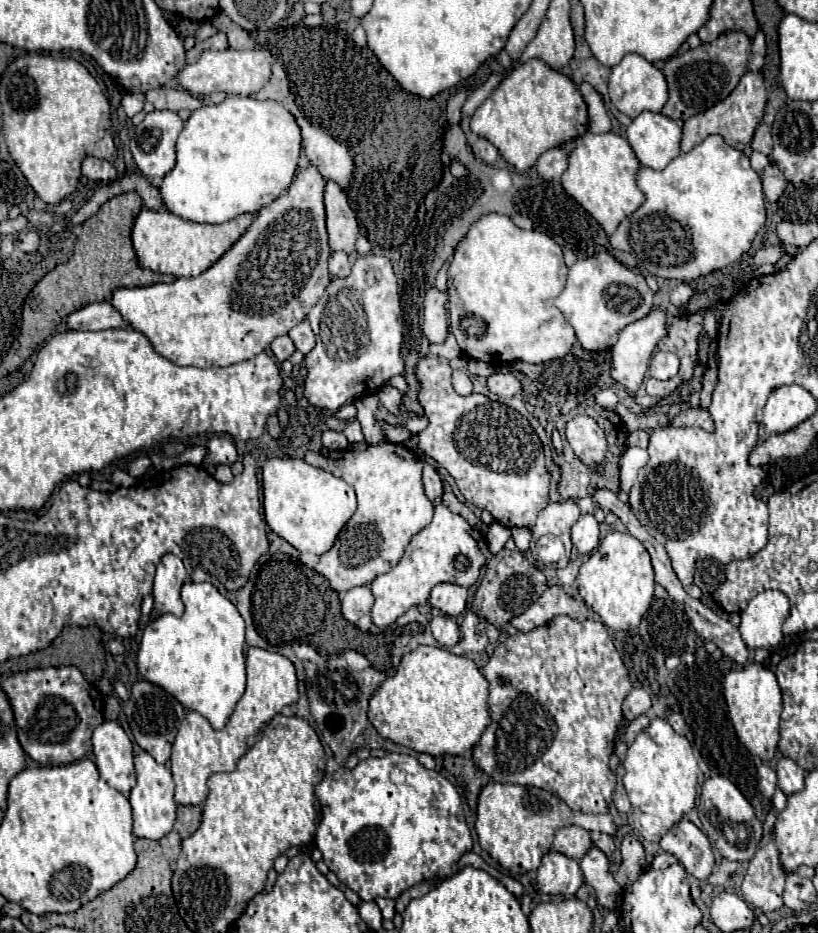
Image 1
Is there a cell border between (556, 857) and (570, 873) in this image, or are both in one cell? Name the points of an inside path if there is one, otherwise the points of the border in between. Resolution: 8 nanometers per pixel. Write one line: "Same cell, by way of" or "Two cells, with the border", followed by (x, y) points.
Same cell, by way of (567, 875)

